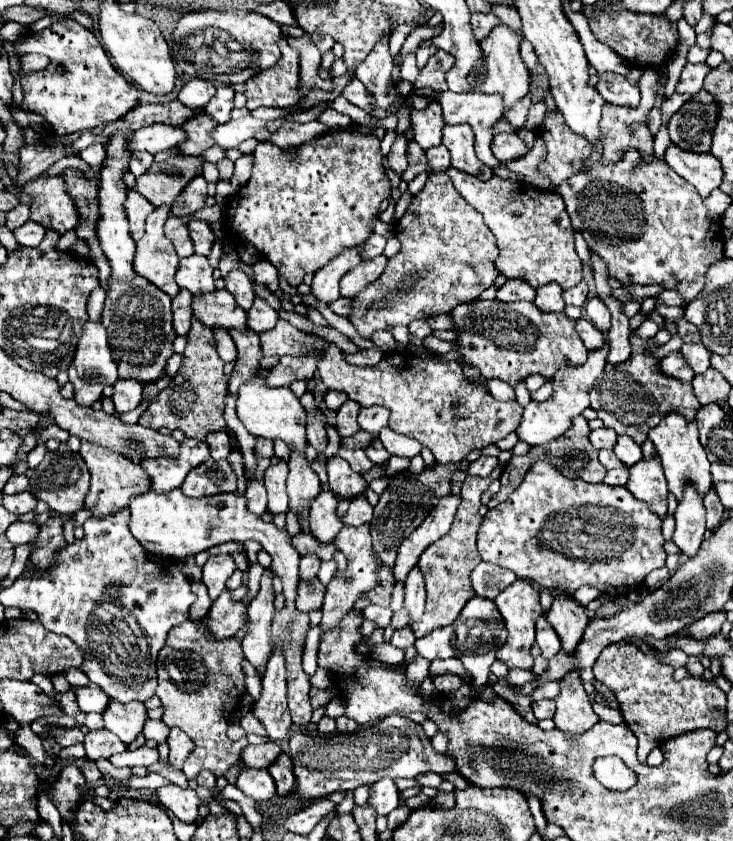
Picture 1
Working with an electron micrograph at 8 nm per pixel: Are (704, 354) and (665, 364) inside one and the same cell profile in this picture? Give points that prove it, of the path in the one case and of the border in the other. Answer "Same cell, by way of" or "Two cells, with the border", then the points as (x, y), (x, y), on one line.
Two cells, with the border (680, 350), (681, 354), (684, 356), (685, 362), (688, 362), (688, 365), (694, 370), (695, 375)

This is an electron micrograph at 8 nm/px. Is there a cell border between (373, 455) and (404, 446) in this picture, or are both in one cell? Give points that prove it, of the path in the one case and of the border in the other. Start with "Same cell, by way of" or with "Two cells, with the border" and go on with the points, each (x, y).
Two cells, with the border (379, 440), (384, 444), (386, 451), (388, 451), (388, 453), (391, 456)

